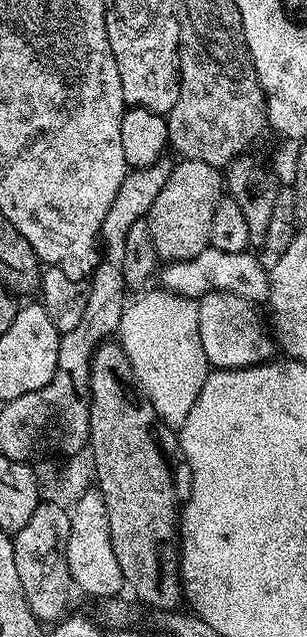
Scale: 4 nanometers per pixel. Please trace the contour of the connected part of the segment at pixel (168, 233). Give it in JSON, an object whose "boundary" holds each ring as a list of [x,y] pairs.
{"boundary":[[[179,160],[164,183],[164,191],[156,195],[145,221],[152,231],[154,250],[163,262],[187,261],[200,251],[211,248],[212,215],[224,196],[224,177],[219,169],[208,163]]]}

